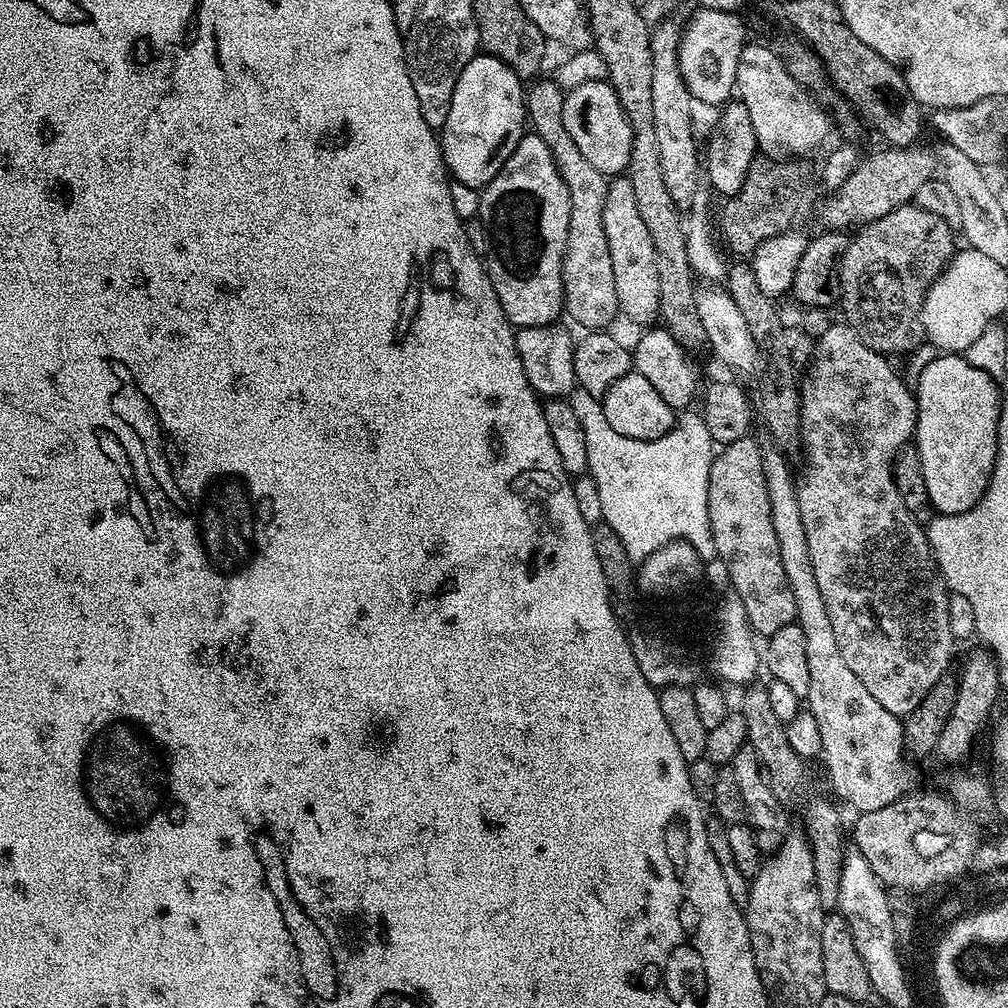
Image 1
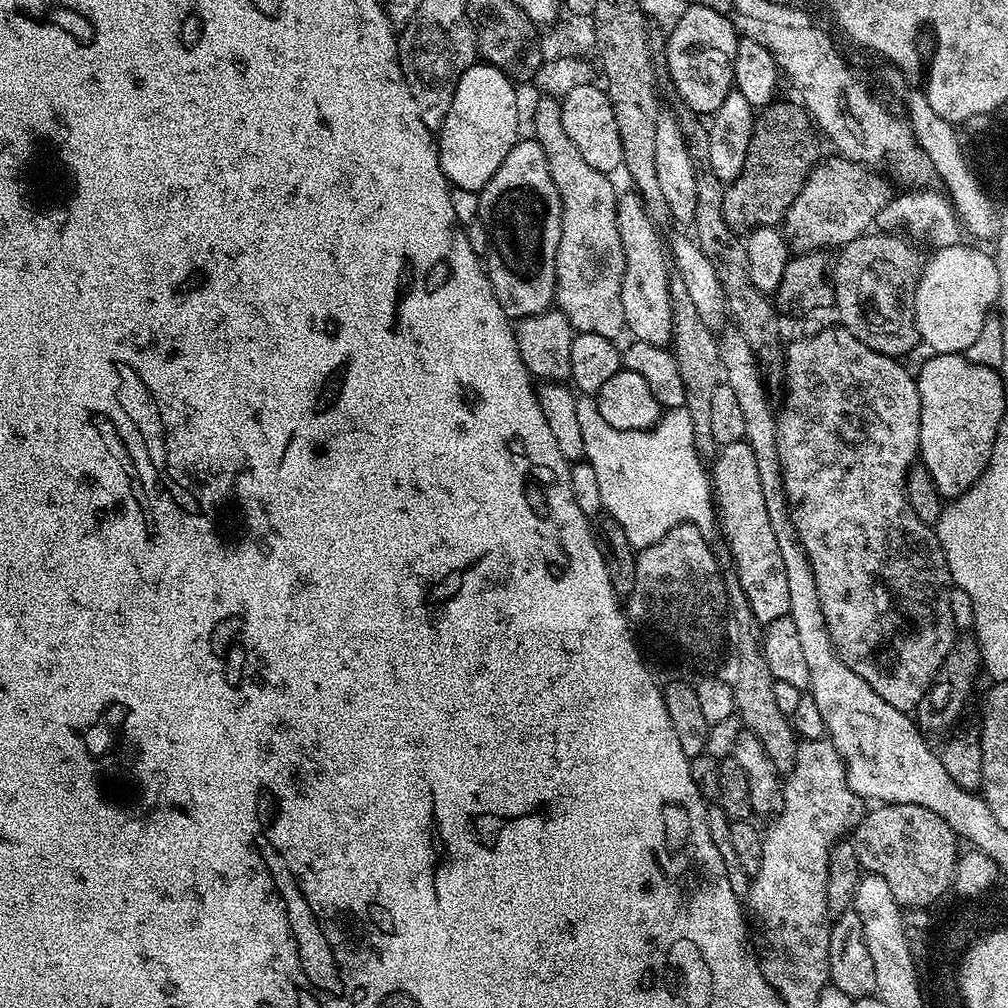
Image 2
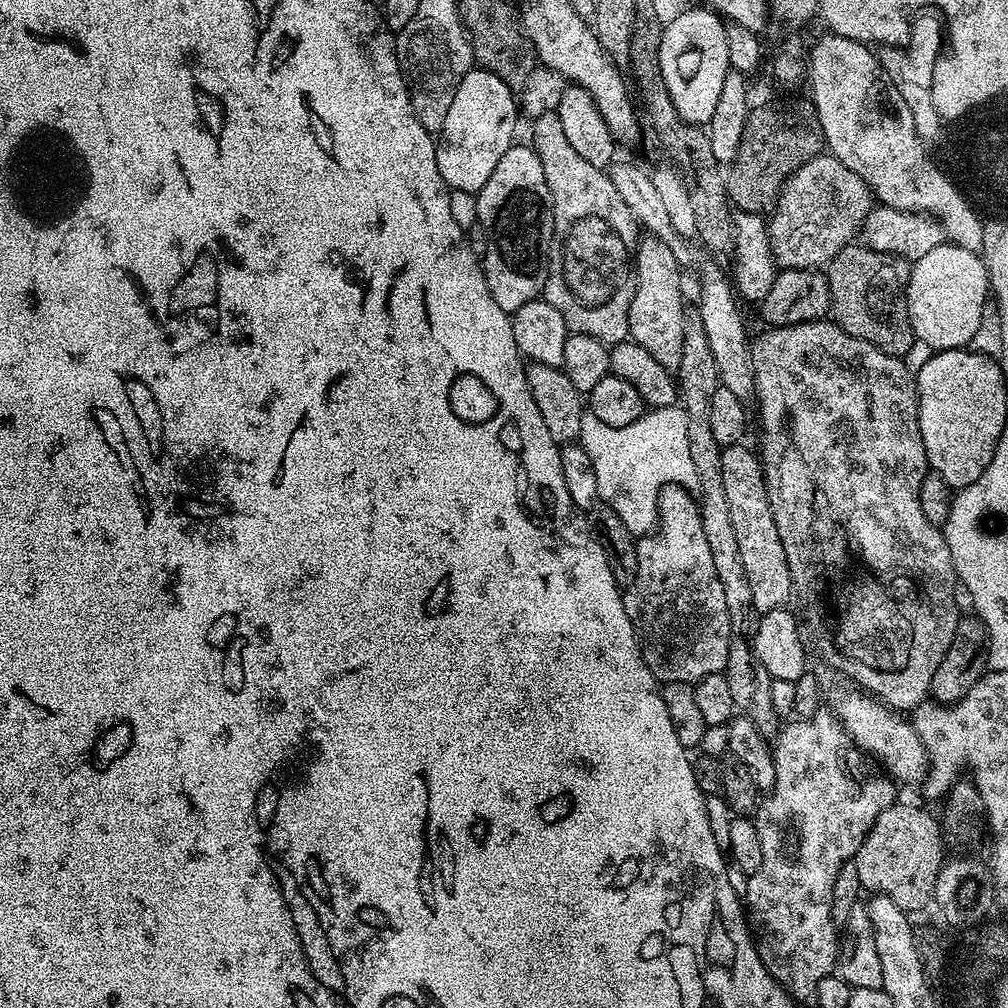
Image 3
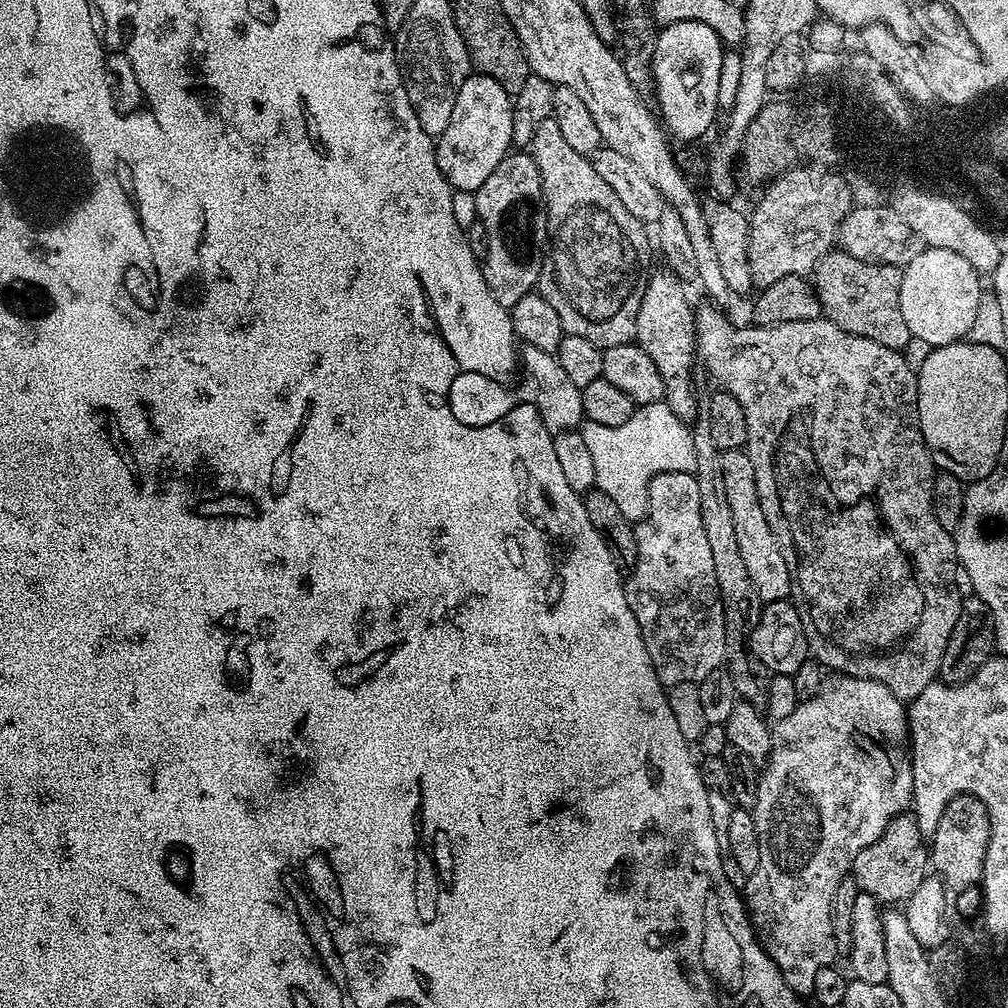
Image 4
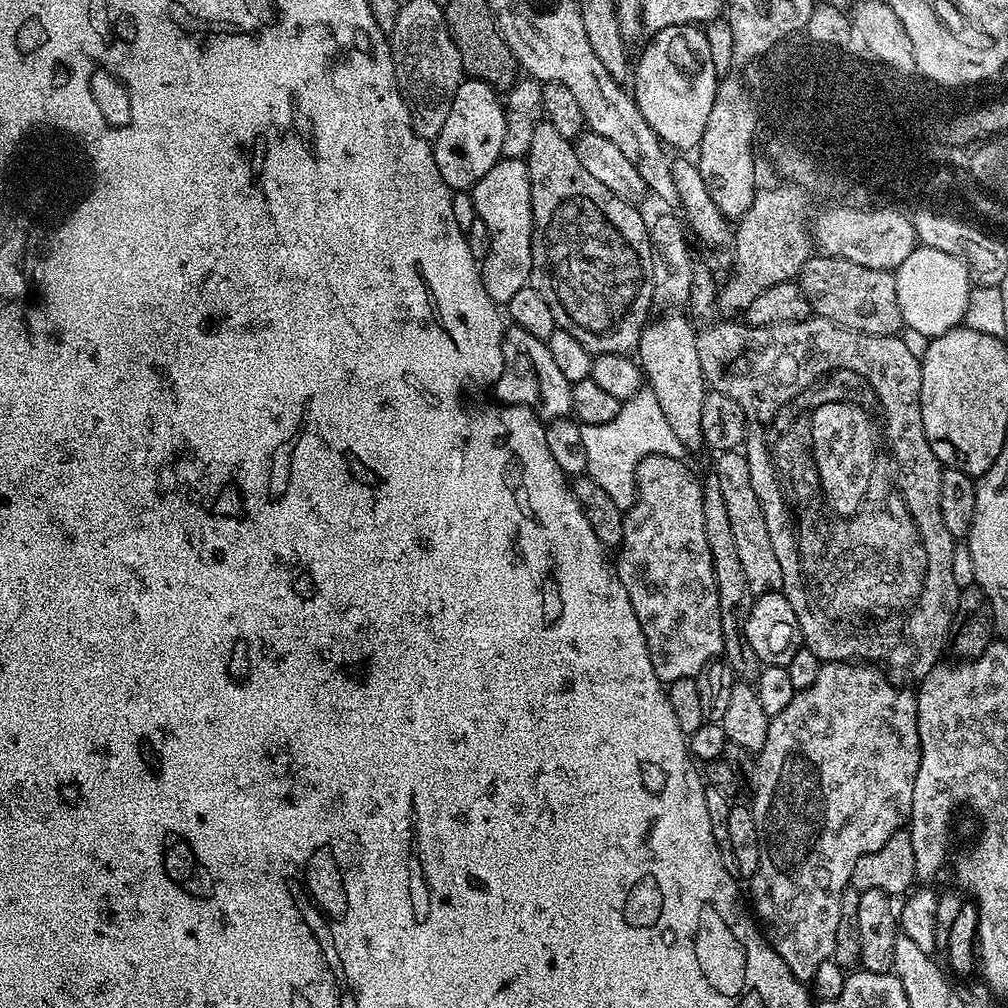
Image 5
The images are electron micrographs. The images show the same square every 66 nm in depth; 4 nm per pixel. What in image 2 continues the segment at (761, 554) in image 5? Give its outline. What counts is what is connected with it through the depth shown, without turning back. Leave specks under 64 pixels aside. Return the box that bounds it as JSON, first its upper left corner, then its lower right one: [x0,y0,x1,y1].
[710,440,790,626]

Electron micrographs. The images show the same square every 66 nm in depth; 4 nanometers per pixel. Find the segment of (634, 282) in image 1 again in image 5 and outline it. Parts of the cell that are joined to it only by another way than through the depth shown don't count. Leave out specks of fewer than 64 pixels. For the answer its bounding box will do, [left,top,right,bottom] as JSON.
[638,310,706,450]

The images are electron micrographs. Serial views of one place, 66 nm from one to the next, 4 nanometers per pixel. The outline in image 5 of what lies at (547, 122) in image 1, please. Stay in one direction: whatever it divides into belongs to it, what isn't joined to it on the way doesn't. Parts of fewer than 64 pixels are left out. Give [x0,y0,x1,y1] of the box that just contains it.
[526,122,654,354]

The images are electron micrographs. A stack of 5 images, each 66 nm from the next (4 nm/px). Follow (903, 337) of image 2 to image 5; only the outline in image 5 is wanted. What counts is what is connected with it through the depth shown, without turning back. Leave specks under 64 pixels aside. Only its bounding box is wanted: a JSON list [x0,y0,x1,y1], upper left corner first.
[798,254,905,336]

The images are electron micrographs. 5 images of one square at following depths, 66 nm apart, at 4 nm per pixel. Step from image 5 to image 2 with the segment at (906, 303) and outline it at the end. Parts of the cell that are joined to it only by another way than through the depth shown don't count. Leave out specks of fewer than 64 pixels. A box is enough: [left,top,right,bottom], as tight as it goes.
[915,242,1000,355]

